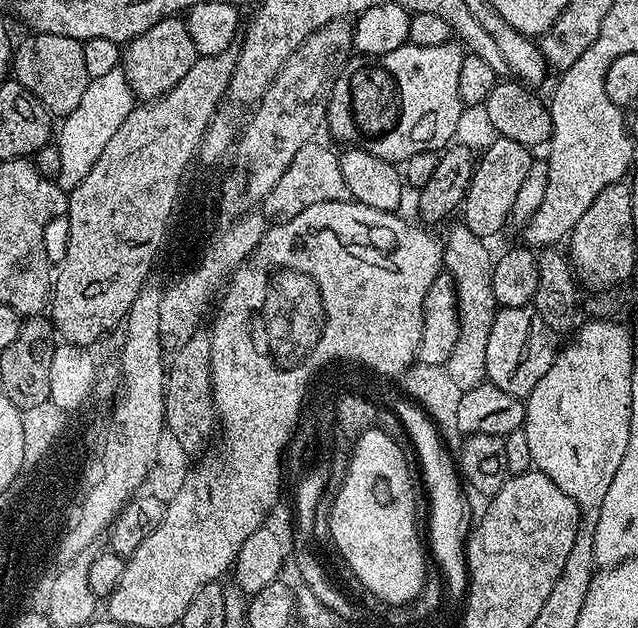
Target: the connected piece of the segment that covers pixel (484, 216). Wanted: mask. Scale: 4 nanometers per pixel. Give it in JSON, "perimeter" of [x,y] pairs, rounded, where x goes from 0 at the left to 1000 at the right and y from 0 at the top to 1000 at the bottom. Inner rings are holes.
{"perimeter":[[[779,220],[774,225],[746,256],[726,323],[727,357],[738,366],[738,373],[755,379],[768,379],[766,376],[776,374],[790,357],[799,355],[803,330],[813,311],[813,296],[820,296],[820,283],[826,283],[826,271],[837,256],[831,237],[813,226],[801,226],[801,220]]]}

